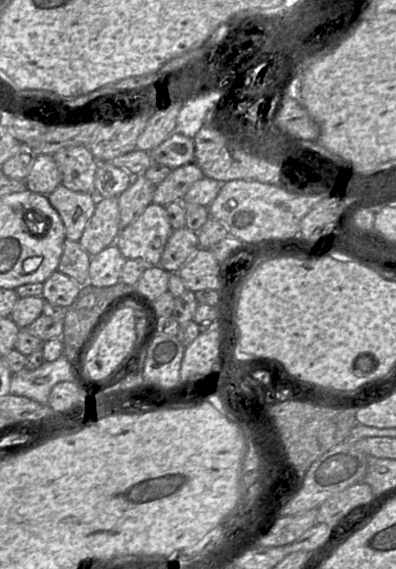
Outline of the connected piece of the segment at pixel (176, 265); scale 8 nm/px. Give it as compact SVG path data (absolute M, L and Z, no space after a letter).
M186 227L173 230L158 265L169 273L178 273L199 248L197 232Z

